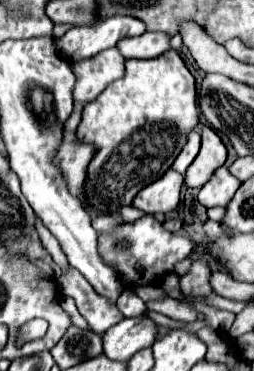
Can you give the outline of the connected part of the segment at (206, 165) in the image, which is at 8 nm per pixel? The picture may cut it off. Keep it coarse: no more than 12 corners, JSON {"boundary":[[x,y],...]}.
{"boundary":[[202,124],[200,156],[184,176],[190,188],[202,188],[226,162],[224,142]]}

